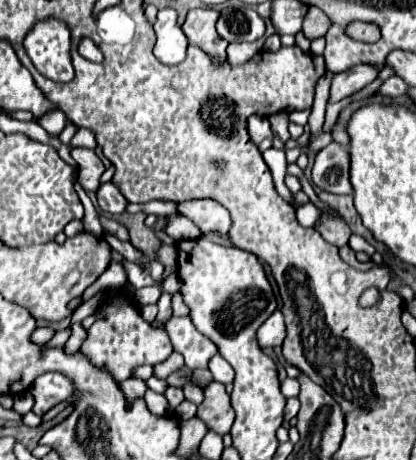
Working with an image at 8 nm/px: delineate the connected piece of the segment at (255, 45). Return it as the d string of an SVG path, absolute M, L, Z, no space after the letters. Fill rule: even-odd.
M266 18L266 33L265 35L255 42L232 42L228 46L228 64L230 66L238 66L238 64L244 64L250 56L254 56L256 52L261 52L265 40L273 35L277 34L276 30L272 26L270 19Z

